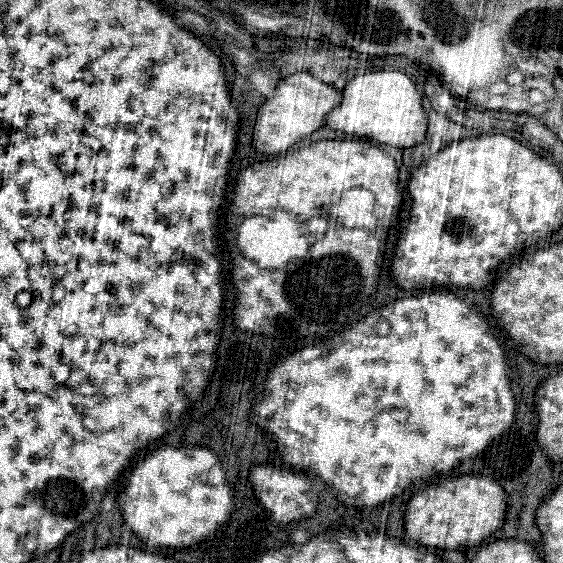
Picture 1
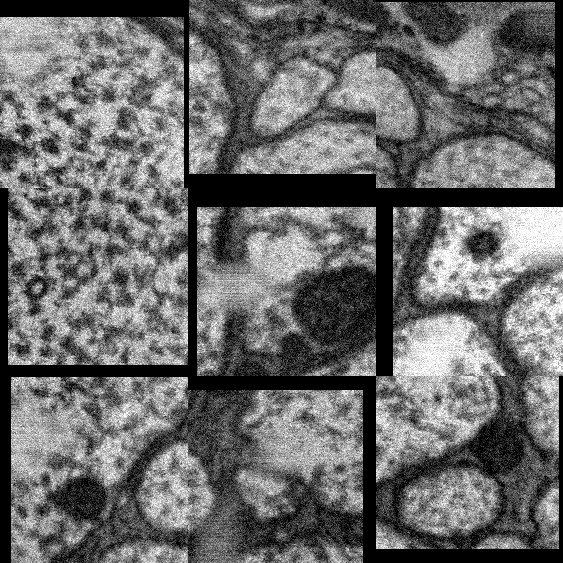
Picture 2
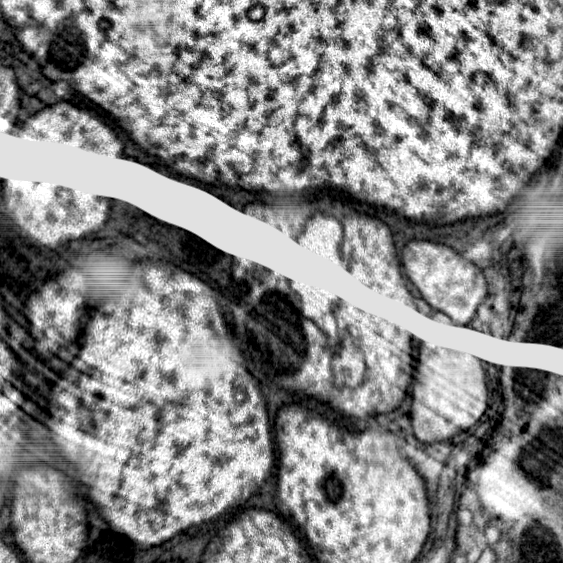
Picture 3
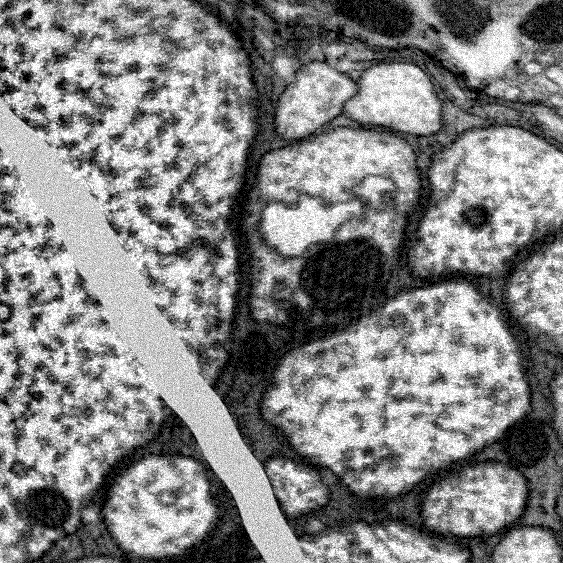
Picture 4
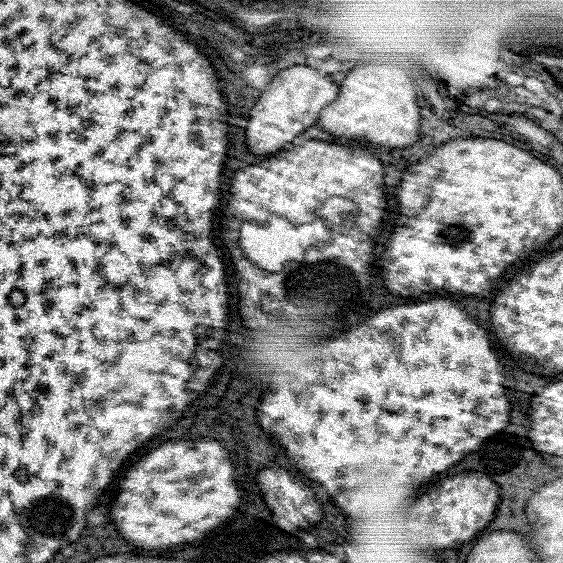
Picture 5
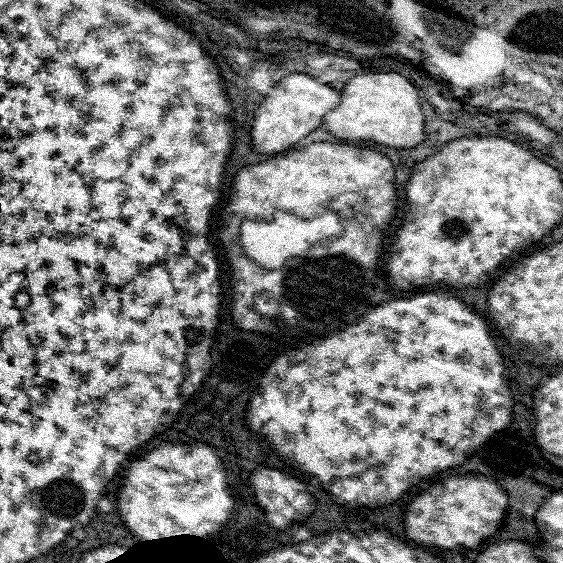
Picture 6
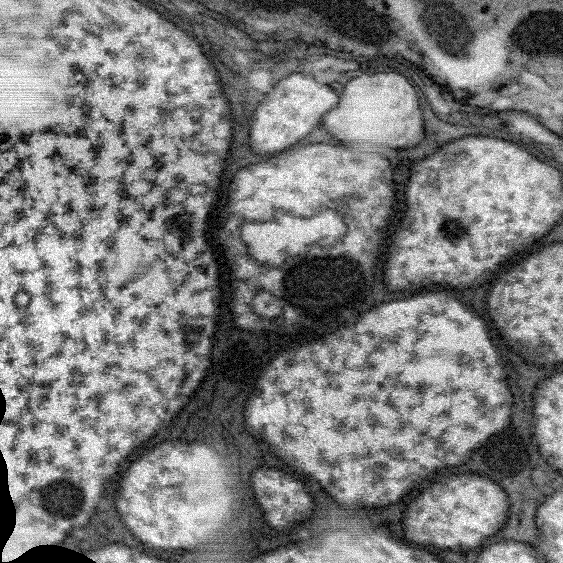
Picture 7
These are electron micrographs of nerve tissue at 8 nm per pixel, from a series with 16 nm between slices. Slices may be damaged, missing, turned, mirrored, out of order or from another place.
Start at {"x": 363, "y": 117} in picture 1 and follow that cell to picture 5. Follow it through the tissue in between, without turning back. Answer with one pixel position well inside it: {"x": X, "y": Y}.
{"x": 379, "y": 102}

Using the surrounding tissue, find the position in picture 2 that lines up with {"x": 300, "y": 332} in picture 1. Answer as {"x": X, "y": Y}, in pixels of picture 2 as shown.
{"x": 312, "y": 351}

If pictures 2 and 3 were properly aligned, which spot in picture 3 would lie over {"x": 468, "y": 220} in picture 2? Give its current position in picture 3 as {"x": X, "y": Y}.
{"x": 354, "y": 471}

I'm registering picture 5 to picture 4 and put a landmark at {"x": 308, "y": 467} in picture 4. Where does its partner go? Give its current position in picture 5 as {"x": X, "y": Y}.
{"x": 303, "y": 481}

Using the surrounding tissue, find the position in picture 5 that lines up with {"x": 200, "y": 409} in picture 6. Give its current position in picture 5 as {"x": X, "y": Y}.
{"x": 209, "y": 404}

